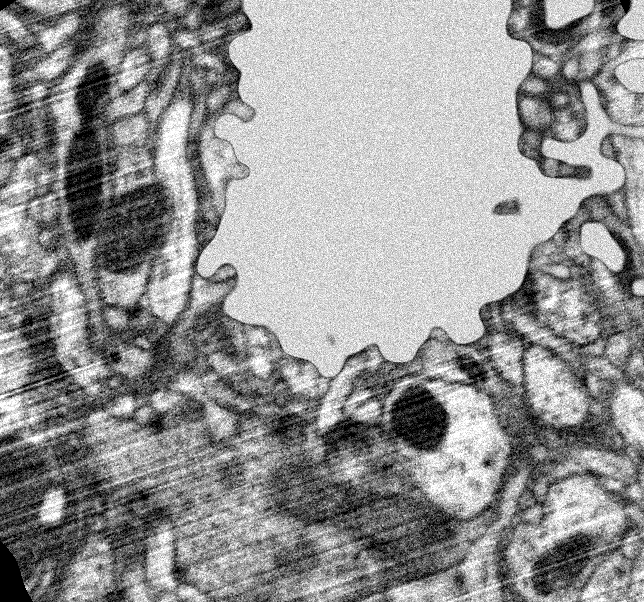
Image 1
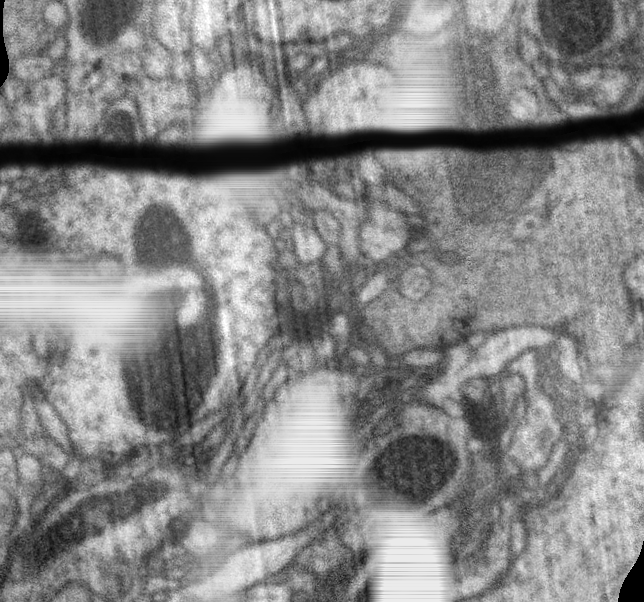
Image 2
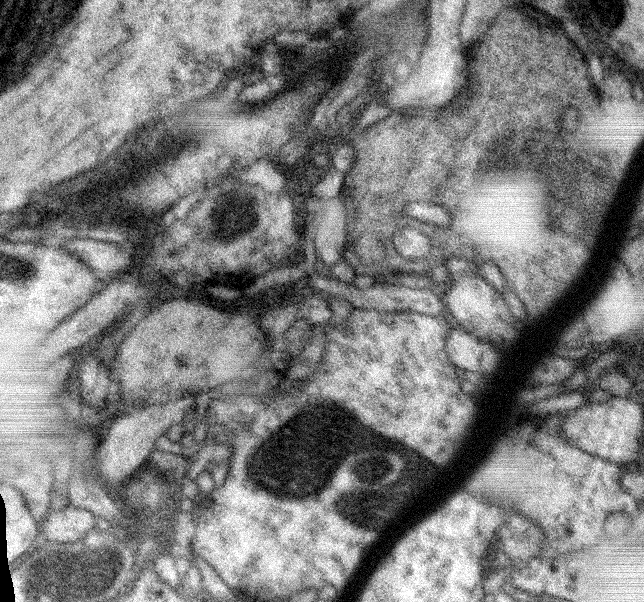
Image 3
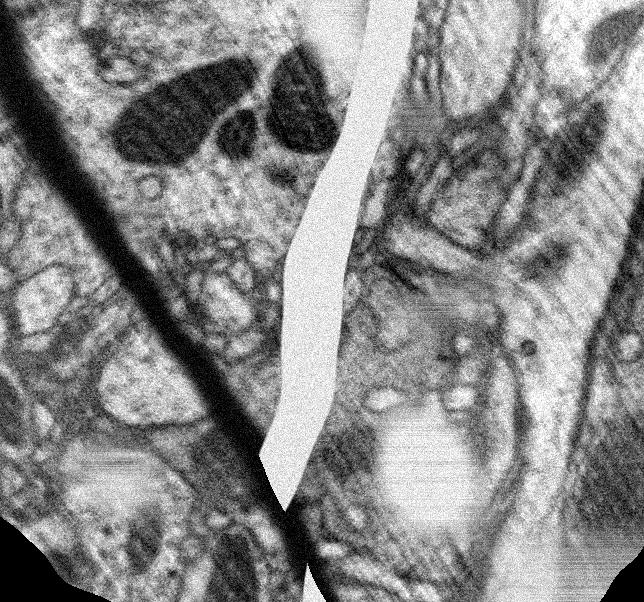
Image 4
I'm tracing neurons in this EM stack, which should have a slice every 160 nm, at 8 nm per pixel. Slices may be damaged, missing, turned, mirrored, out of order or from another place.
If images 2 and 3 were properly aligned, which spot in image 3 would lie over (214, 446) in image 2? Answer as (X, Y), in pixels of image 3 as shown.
(232, 413)

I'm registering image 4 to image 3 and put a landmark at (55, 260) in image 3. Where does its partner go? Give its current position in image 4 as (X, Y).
(612, 47)

